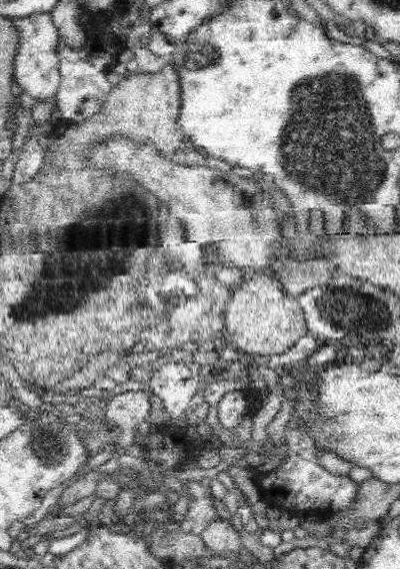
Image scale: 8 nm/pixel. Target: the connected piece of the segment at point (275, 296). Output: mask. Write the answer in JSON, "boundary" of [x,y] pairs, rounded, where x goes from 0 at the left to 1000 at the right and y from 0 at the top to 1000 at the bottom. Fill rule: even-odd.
{"boundary":[[[653,480],[623,487],[605,499],[583,503],[560,538],[563,582],[583,592],[588,606],[618,620],[633,624],[698,624],[713,620],[730,610],[750,592],[770,585],[765,578],[765,561],[760,559],[750,533],[708,510],[708,501],[695,487],[678,490],[683,483]]]}

